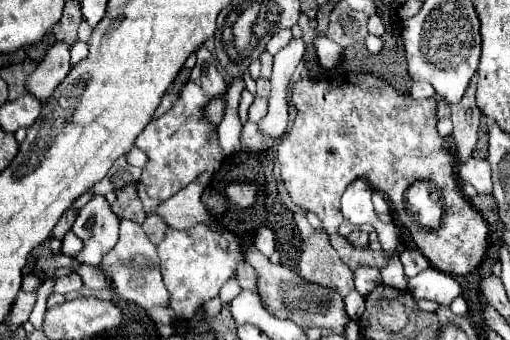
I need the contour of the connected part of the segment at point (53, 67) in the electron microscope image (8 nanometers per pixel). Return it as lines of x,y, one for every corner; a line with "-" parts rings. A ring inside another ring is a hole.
57,42
39,62
37,70
27,78
27,90
31,90
31,94
43,102
53,94
59,82
63,82
69,70
69,46
65,42

